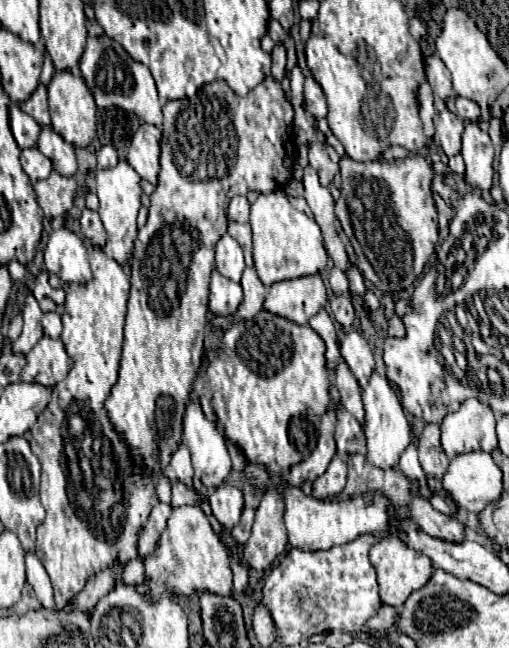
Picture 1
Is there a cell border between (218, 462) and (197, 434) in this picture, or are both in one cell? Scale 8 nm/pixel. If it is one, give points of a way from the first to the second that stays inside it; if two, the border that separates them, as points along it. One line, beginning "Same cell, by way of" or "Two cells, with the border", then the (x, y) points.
Same cell, by way of (204, 449)

